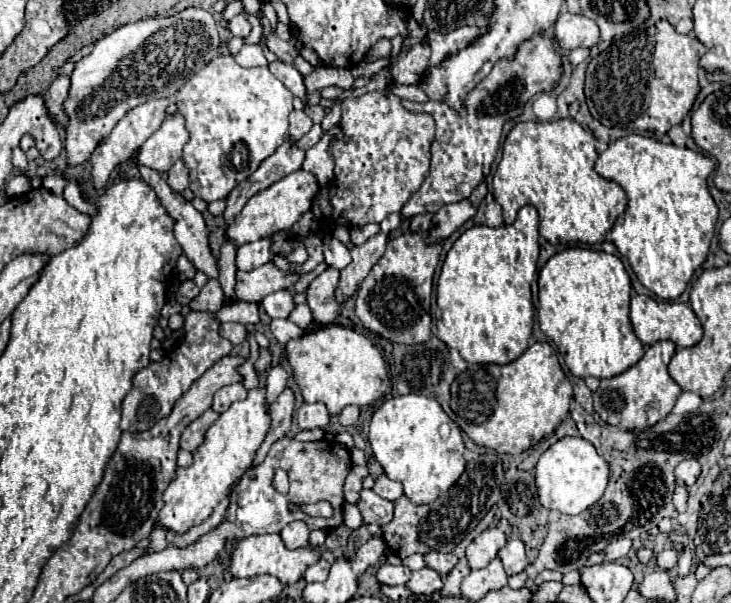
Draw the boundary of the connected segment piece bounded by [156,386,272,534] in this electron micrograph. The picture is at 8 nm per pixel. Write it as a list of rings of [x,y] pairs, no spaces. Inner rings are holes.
[[[264,386],[248,390],[246,400],[234,402],[226,412],[222,412],[208,428],[204,442],[194,450],[192,464],[188,468],[178,468],[174,480],[164,490],[164,508],[158,514],[156,526],[176,534],[184,534],[192,526],[202,524],[228,496],[234,482],[240,480],[240,476],[252,466],[256,450],[260,448],[270,430],[270,422],[272,418],[266,410]]]

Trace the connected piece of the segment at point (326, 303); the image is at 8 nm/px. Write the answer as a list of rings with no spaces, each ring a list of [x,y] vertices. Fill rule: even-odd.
[[[326,268],[320,276],[316,276],[306,288],[306,304],[312,310],[312,316],[320,324],[332,324],[340,314],[340,304],[334,300],[334,288],[338,284],[340,272],[334,268]]]

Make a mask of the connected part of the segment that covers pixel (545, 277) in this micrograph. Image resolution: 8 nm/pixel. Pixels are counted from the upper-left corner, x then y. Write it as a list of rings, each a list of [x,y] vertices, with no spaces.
[[[566,248],[554,254],[538,272],[538,324],[540,330],[558,346],[568,370],[576,378],[612,378],[634,366],[642,354],[644,344],[636,338],[628,312],[630,312],[630,276],[622,260],[614,254],[590,248]]]

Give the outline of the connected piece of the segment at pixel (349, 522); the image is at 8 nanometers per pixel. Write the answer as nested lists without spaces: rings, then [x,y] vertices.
[[[344,504],[344,524],[350,530],[358,530],[364,524],[362,516],[360,516],[360,510],[354,504]]]

